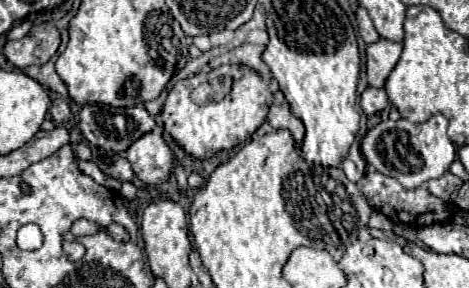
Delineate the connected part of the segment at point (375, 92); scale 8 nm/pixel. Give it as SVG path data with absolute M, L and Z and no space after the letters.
M367 87L361 97L359 97L359 105L363 109L365 115L373 115L373 113L379 113L383 111L387 105L389 105L389 97L385 93L385 89L373 89L373 87Z

